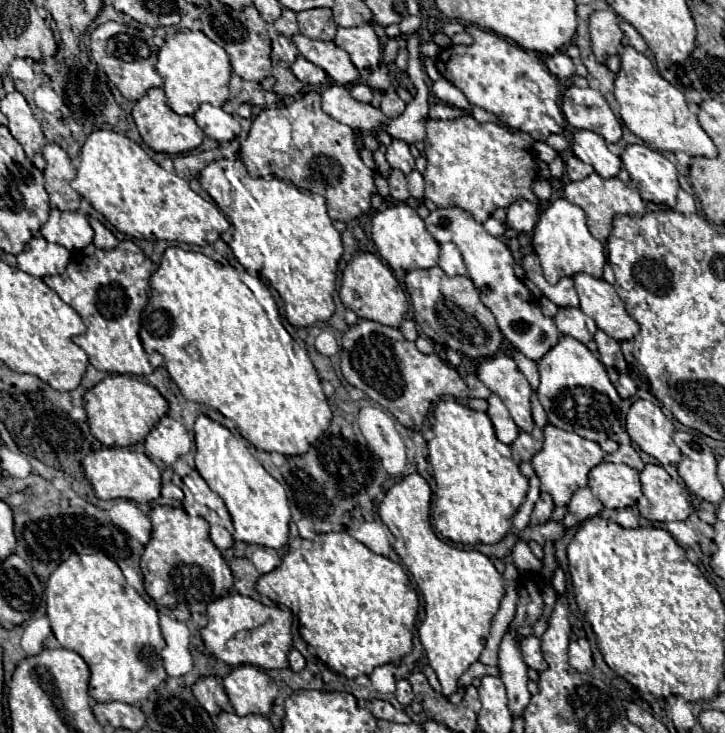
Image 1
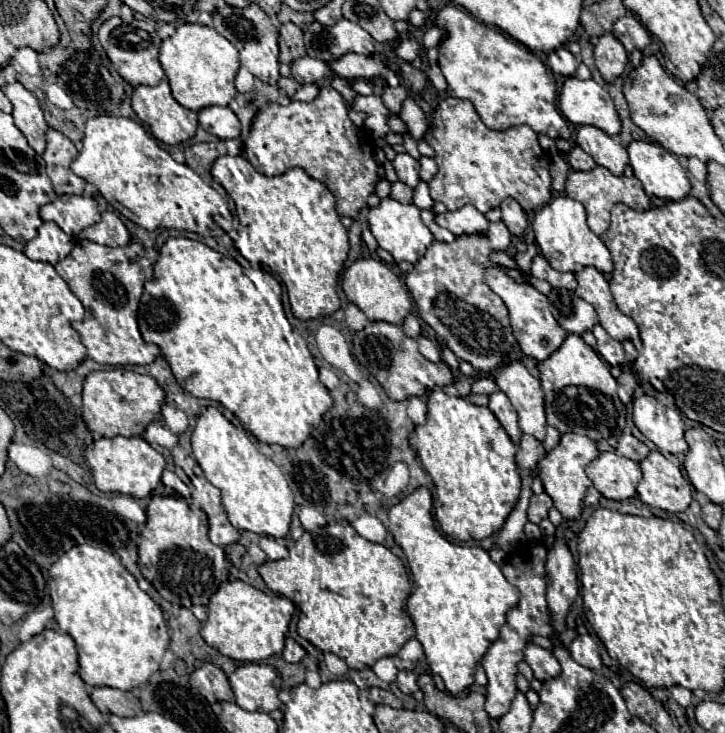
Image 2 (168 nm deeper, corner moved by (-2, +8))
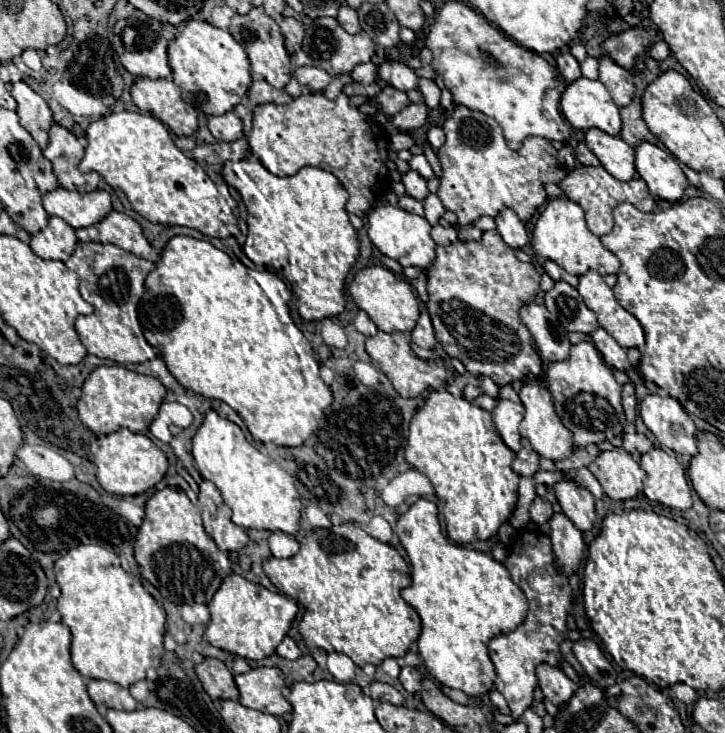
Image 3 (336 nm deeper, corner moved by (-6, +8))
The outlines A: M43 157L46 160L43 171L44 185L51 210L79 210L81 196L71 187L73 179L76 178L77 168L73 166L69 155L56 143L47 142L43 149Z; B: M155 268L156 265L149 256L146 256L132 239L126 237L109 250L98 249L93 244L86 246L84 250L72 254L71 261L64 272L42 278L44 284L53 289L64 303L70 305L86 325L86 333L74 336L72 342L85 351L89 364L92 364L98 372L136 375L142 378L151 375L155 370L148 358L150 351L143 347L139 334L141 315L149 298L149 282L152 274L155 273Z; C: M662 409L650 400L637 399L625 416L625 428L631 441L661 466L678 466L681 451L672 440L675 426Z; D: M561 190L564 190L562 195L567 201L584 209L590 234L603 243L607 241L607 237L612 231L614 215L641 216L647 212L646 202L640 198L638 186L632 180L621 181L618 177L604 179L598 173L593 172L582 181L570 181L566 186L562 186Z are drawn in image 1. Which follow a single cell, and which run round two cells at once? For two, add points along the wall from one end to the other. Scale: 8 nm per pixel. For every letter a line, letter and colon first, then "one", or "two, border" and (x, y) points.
A: one
B: one
C: one
D: one

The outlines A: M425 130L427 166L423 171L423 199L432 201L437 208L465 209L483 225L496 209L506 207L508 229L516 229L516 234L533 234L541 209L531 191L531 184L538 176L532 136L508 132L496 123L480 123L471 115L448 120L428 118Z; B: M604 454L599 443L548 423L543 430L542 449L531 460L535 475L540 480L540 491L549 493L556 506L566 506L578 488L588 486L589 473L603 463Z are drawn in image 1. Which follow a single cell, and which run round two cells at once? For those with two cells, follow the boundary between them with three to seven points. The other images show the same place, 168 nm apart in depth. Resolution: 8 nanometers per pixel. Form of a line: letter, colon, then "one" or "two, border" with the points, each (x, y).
A: two, border (537, 204), (521, 197), (514, 200), (507, 208)
B: one

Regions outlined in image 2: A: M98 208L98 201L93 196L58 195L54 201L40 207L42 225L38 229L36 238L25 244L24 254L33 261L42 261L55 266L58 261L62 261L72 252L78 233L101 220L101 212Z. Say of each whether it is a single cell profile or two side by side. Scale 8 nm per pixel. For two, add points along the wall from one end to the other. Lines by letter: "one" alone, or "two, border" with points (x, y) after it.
A: two, border (42, 222), (45, 220), (55, 222), (75, 239)

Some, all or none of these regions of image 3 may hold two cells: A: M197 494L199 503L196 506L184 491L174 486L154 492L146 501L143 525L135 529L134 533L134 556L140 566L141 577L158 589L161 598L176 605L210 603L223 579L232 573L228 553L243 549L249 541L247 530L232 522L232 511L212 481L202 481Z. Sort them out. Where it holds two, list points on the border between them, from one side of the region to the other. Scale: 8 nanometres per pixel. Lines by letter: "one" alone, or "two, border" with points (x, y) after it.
A: two, border (198, 505), (205, 532), (222, 551), (227, 553)

